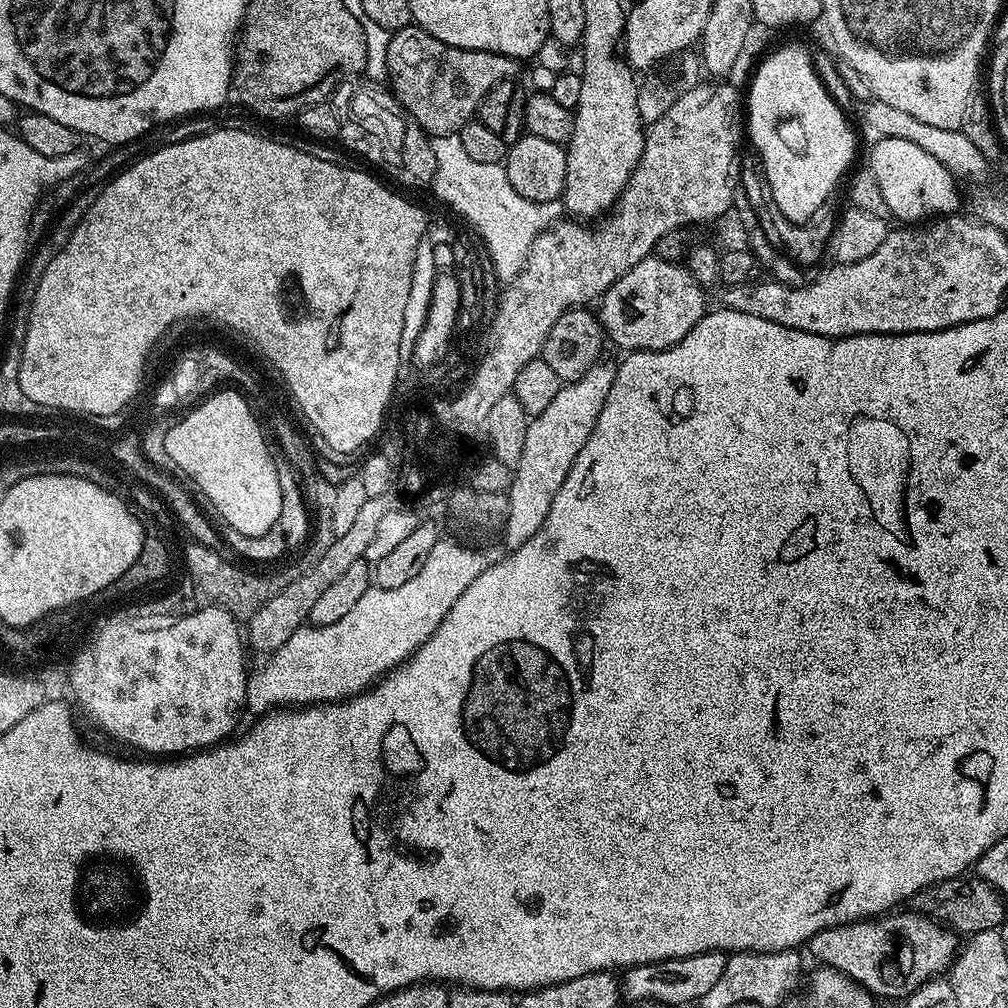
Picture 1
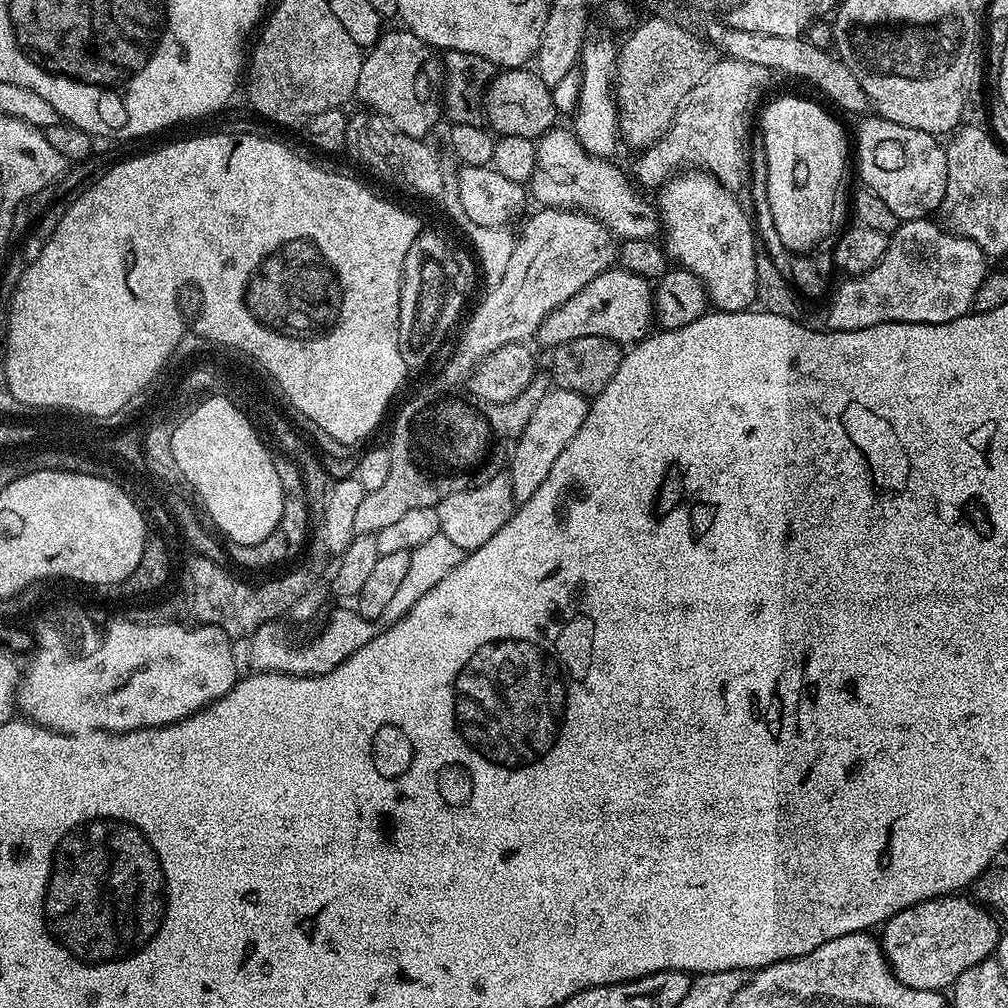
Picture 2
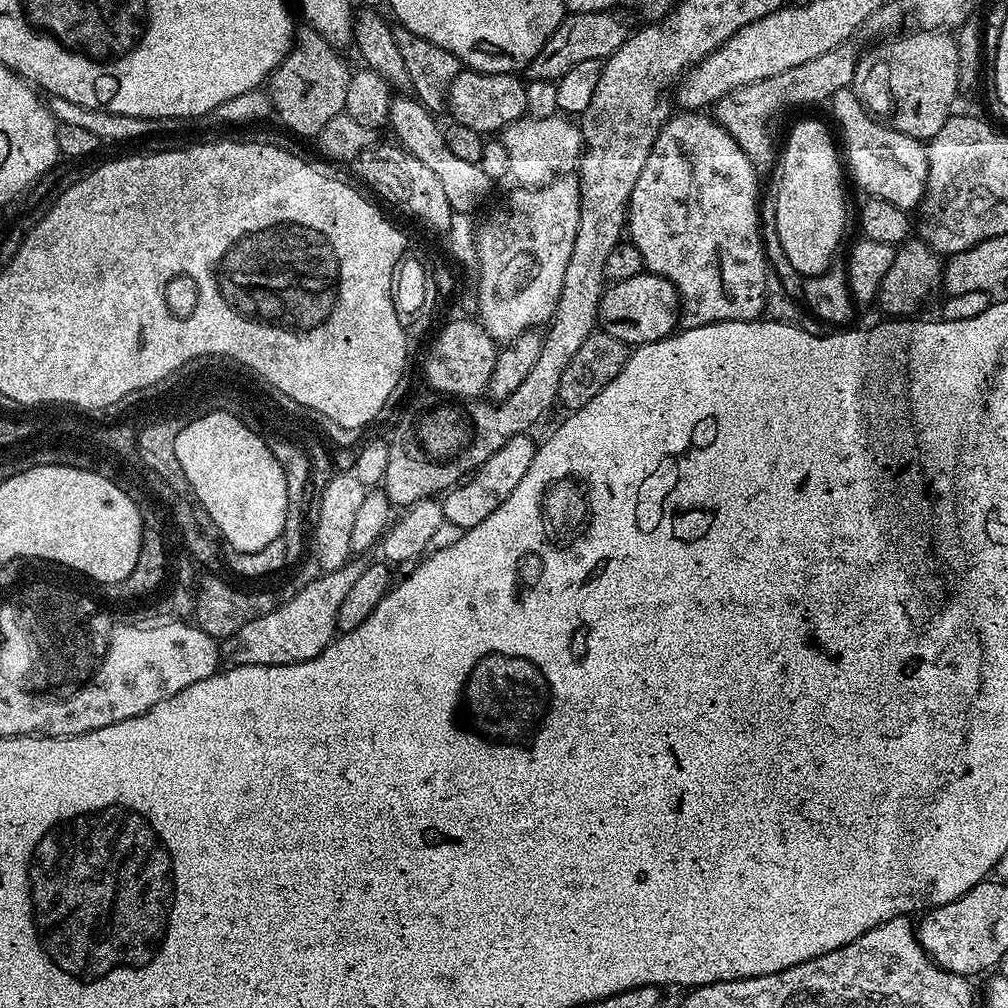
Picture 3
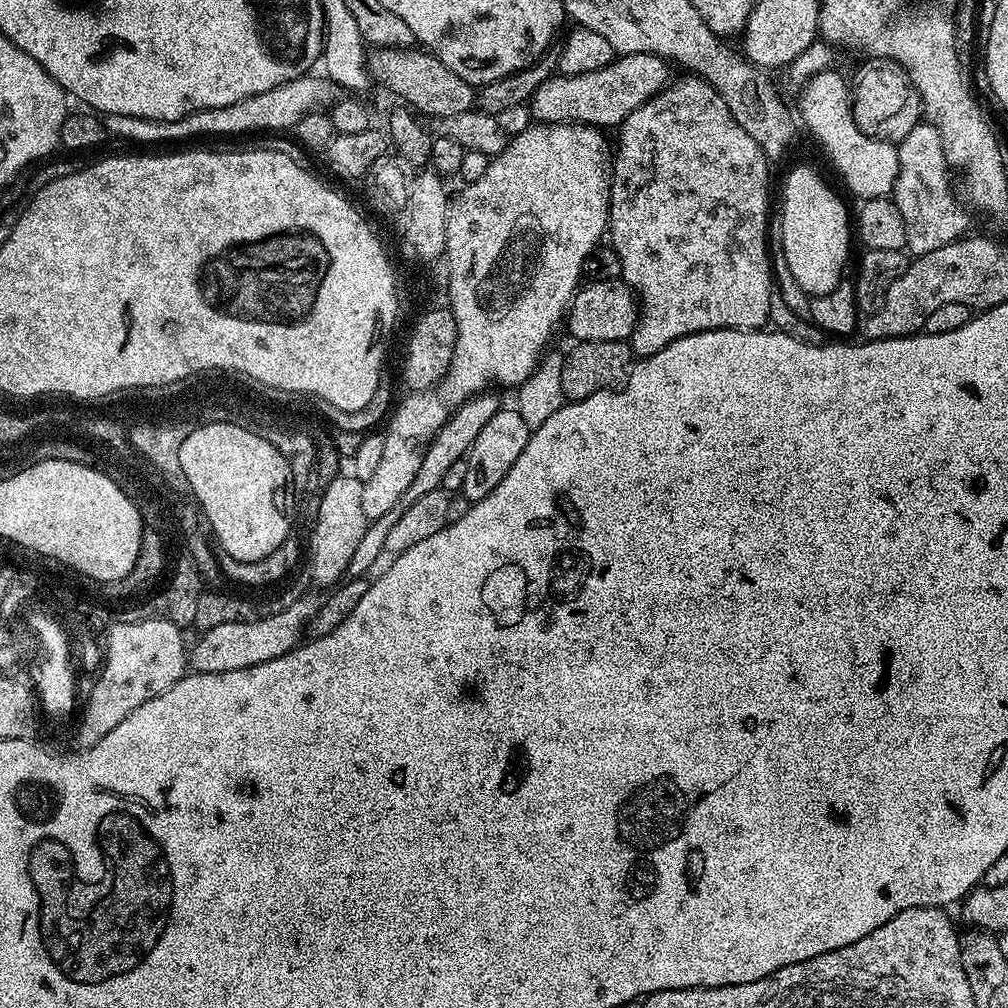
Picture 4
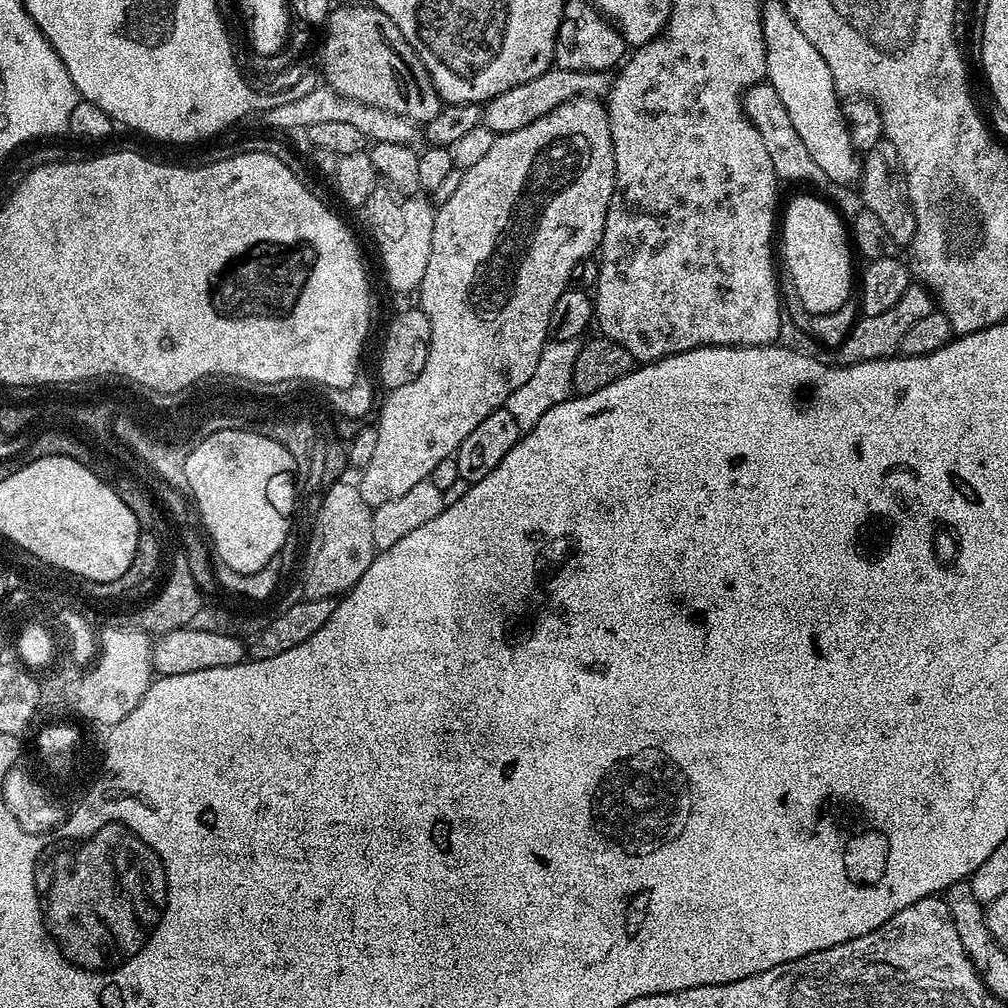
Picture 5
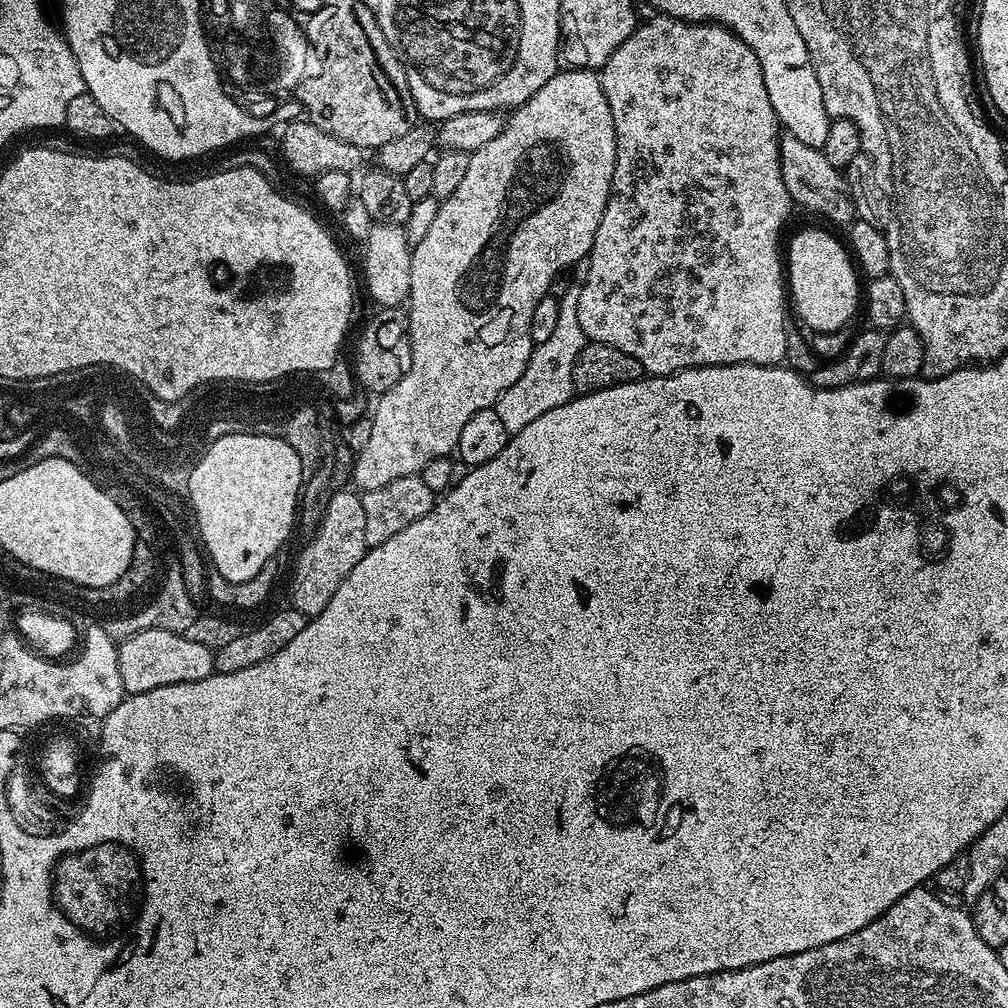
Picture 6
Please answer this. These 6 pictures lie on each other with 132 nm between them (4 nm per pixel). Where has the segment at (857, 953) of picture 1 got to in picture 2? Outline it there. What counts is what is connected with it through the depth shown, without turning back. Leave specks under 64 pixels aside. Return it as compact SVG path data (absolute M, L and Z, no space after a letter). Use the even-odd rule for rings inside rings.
M964 894L936 896L894 914L879 929L878 939L893 974L914 990L944 992L970 966L989 959L1002 931L997 917Z

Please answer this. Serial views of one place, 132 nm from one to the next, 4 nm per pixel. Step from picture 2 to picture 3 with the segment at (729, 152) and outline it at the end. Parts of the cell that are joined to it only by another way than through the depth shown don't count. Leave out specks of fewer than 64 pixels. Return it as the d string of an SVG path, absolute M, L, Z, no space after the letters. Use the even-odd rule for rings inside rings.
M845 42L834 50L826 50L826 54L818 54L818 58L810 58L810 62L802 62L802 66L790 66L790 70L782 70L782 74L774 74L774 78L762 78L726 94L714 105L716 123L727 130L738 146L742 146L746 158L750 158L757 169L764 170L771 164L773 167L772 132L764 127L787 108L796 108L799 104L820 104L823 100L825 103L831 101L838 90L852 88L858 59L858 48L854 45Z

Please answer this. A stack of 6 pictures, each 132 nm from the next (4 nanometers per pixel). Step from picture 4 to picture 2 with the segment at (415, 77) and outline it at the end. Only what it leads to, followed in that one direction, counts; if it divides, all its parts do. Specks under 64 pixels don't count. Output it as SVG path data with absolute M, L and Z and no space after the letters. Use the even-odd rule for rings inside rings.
M527 67L497 71L482 97L482 107L487 127L497 137L517 136L536 140L558 124L552 89L546 86L546 82L542 82L535 71Z

